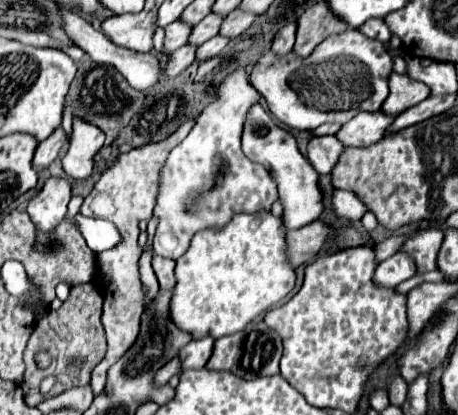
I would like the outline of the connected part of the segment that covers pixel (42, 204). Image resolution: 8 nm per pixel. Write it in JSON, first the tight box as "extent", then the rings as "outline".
{"extent":[28,177,72,241],"outline":[[[50,177],[42,191],[30,199],[28,215],[38,225],[38,241],[48,241],[52,229],[64,219],[68,201],[72,197],[72,183],[62,177]]]}

